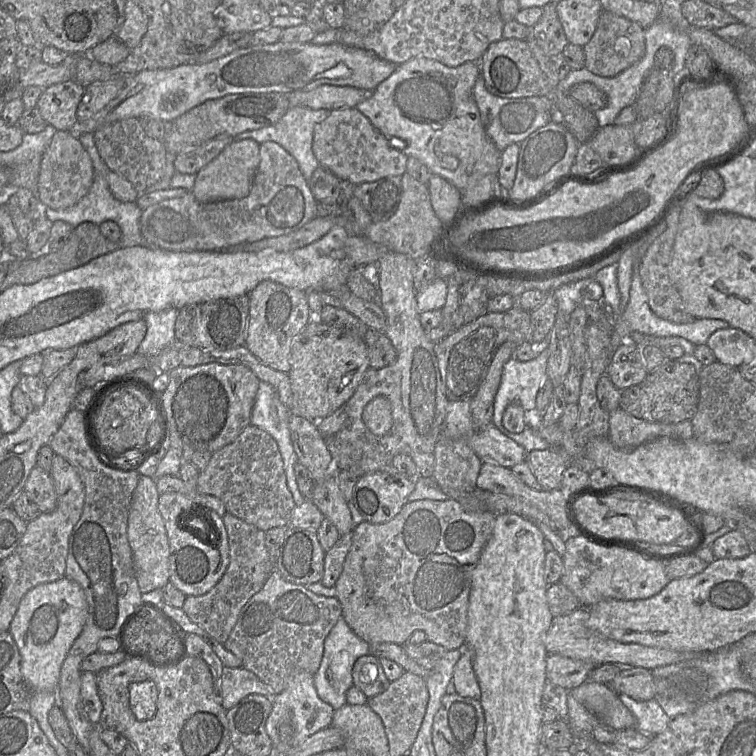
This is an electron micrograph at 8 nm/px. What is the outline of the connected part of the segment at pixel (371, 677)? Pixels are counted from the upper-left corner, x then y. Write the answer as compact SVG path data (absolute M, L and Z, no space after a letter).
M374 655L359 657L352 668L353 685L358 687L367 698L384 692L390 685L379 659Z

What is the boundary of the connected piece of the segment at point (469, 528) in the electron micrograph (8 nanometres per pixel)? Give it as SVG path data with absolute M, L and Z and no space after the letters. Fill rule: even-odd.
M447 499L445 501L419 500L408 502L389 522L374 524L364 521L356 525L352 531L352 544L345 558L343 570L334 586L336 589L335 597L341 604L342 617L346 623L358 637L368 644L395 643L403 645L408 642L413 632L419 630L426 634L429 641L444 647L447 651L465 649L467 611L472 584L472 572L479 561L483 548L492 535L495 518L496 515L489 511L468 512L464 510L461 503L453 499Z

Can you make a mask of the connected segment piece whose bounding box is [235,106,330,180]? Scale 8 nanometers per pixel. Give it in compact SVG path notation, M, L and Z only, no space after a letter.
M293 107L275 124L242 132L235 139L278 143L296 159L304 178L308 180L320 165L312 150L314 127L329 113L327 109Z

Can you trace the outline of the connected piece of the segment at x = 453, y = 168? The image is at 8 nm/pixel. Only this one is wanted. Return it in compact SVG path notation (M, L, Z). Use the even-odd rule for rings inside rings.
M416 57L397 66L397 69L381 82L356 108L375 128L387 137L400 140L401 151L407 157L415 157L429 172L438 175L459 191L489 174L498 174L502 152L487 135L473 97L473 88L480 75L480 61L466 62L458 67L448 67L439 61Z

